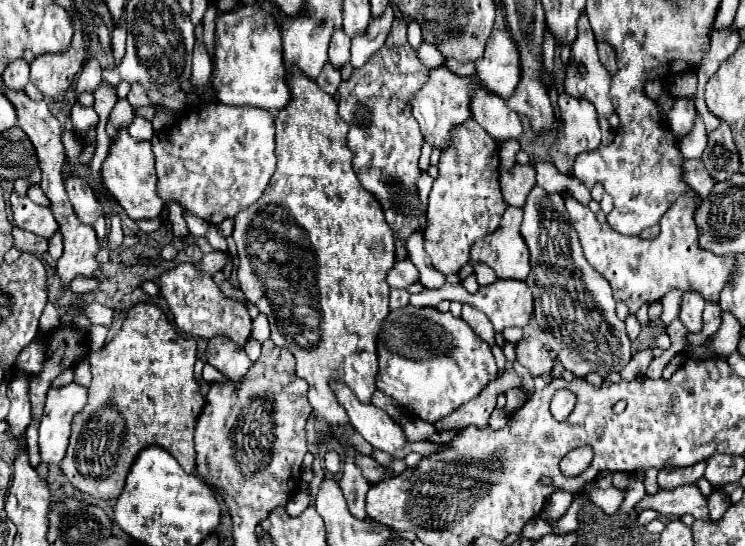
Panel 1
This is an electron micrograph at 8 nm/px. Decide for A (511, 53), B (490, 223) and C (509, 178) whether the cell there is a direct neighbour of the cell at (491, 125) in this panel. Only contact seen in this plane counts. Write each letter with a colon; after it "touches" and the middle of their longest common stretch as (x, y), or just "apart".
A: touches (496, 94)
B: touches (485, 130)
C: apart

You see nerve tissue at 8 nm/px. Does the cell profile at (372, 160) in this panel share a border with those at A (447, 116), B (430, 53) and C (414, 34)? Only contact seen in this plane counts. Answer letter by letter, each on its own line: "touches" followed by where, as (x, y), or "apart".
A: touches (411, 107)
B: touches (421, 60)
C: touches (407, 37)

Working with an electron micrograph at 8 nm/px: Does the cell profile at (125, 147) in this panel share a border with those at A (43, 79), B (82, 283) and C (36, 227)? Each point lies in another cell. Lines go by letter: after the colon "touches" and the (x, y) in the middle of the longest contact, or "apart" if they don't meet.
A: apart
B: apart
C: apart

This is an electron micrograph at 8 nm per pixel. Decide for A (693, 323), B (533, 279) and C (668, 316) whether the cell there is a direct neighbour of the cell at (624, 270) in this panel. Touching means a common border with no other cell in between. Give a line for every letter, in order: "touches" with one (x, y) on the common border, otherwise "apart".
A: touches (696, 291)
B: touches (582, 250)
C: touches (669, 289)

